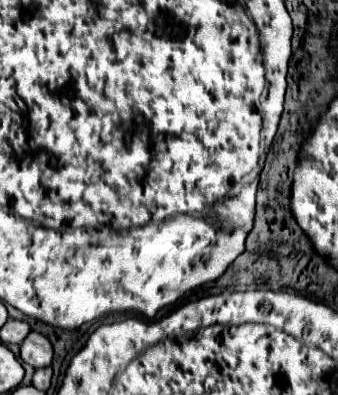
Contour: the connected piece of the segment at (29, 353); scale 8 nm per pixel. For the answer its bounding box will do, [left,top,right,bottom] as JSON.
[20,331,54,369]

